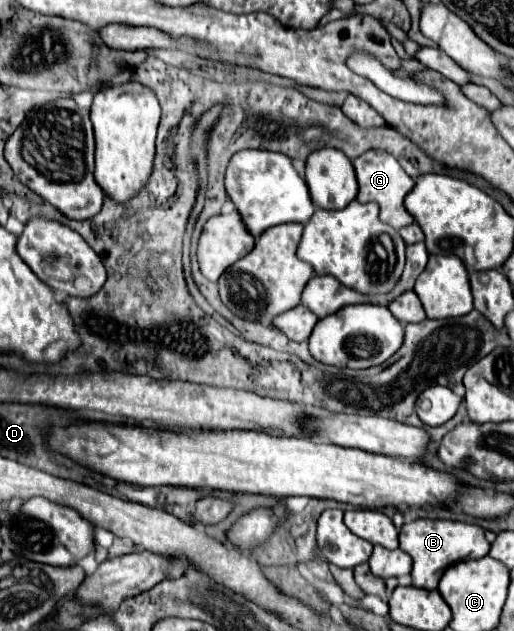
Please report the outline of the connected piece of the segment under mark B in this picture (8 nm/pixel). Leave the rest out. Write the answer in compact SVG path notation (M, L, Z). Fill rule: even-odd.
M415 519L401 527L399 547L407 551L413 559L413 585L421 589L437 589L445 569L463 559L481 559L489 553L491 545L485 539L485 529L461 521L433 521L433 519Z

